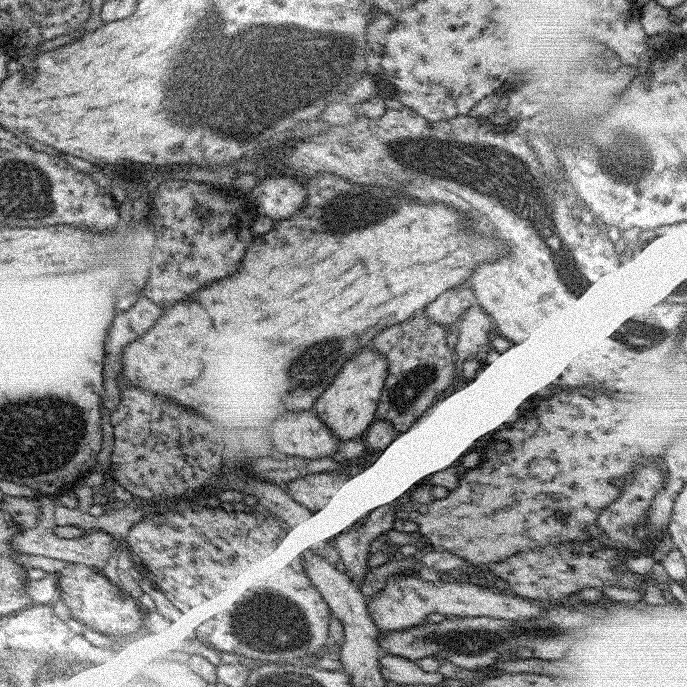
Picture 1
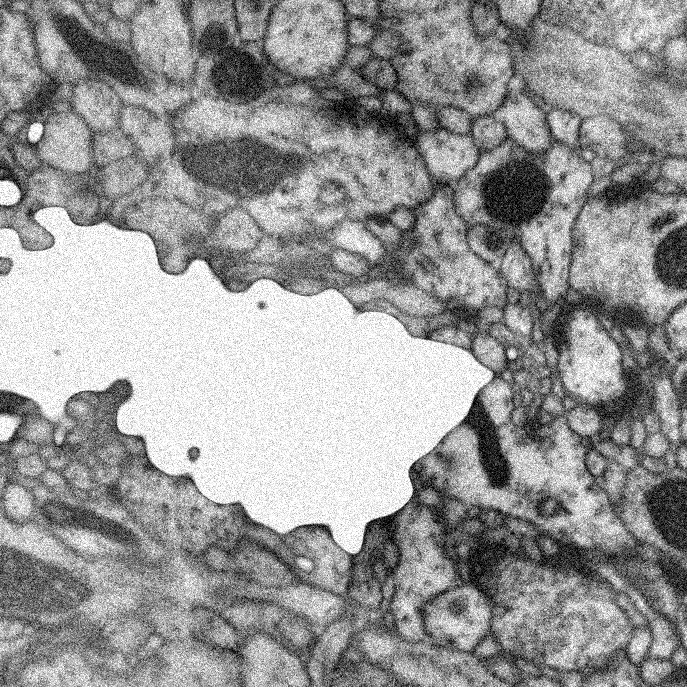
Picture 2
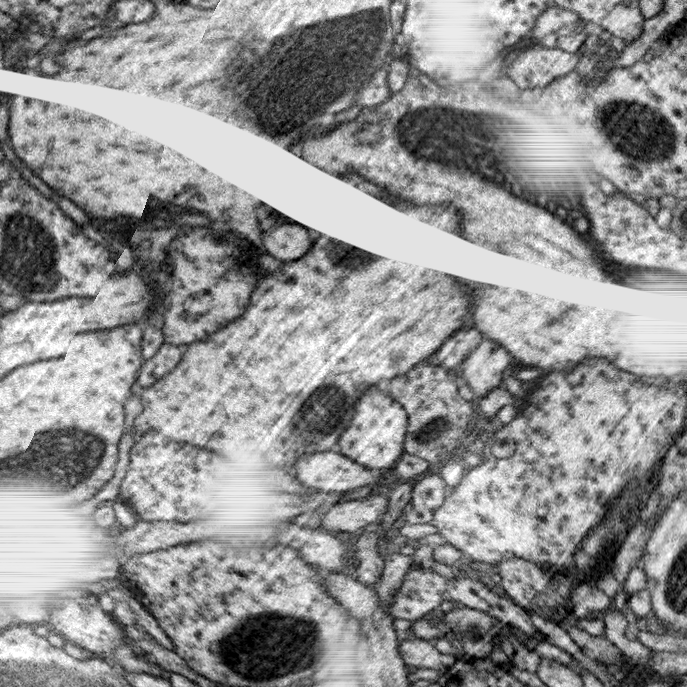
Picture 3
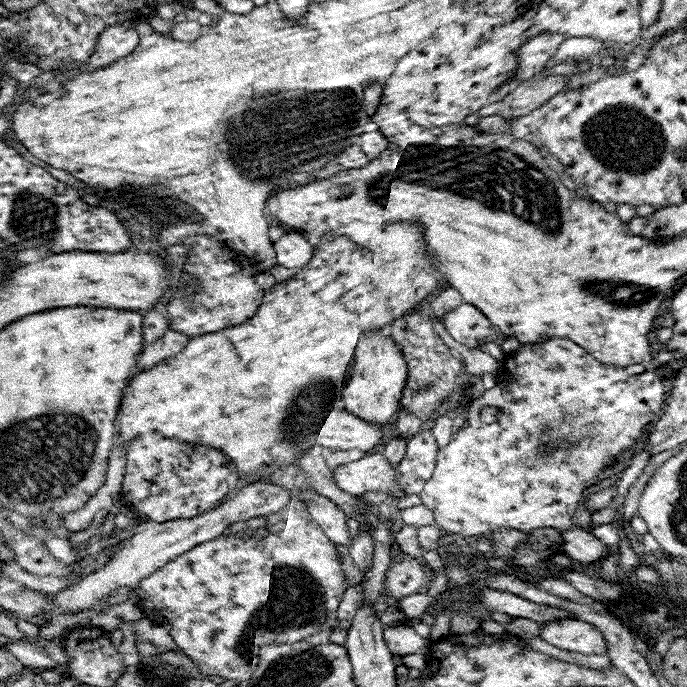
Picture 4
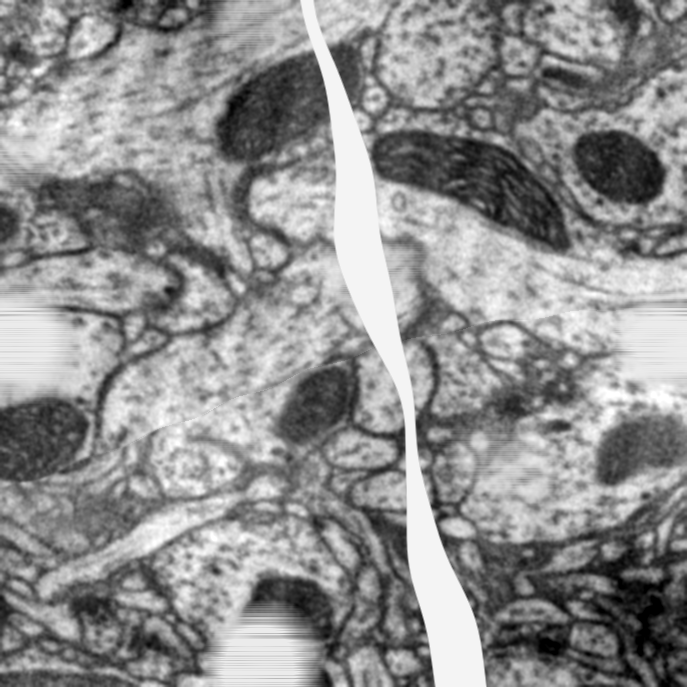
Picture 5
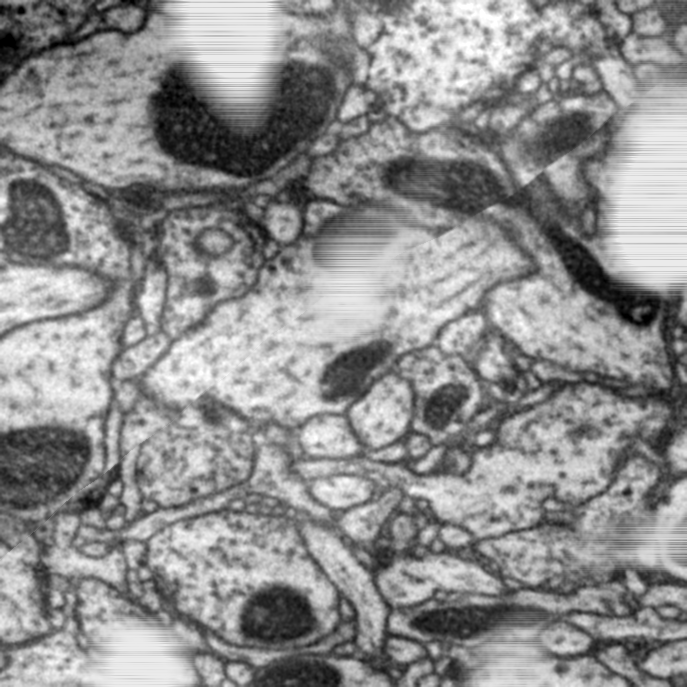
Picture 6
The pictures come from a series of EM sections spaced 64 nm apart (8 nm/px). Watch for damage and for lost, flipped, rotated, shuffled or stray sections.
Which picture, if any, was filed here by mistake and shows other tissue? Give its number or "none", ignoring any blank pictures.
2

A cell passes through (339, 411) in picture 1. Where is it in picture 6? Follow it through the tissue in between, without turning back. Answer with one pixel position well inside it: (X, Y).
(382, 415)

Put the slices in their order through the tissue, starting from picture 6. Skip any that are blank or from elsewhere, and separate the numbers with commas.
6, 1, 3, 4, 5

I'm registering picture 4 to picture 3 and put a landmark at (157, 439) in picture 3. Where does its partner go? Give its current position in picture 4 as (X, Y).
(151, 430)

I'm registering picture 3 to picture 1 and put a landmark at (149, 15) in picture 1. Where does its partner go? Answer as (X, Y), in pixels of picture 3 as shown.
(172, 26)

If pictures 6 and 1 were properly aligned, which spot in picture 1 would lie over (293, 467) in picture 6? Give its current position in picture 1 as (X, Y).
(264, 467)

